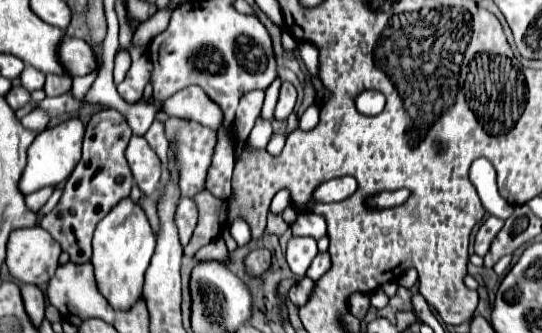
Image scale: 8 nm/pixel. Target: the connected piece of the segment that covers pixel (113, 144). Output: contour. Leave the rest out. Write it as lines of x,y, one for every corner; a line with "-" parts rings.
106,107
104,111
90,117
86,133
84,133
84,145
82,145
82,157
72,171
72,177
68,177
64,185
62,199
58,205
40,219
40,227
46,229
60,245
62,251
70,255
72,263
88,263
92,257
92,233
98,225
98,221
124,197
130,195
132,189
132,173
126,165
124,149
128,147
128,141
132,137
132,129
126,121
126,117

